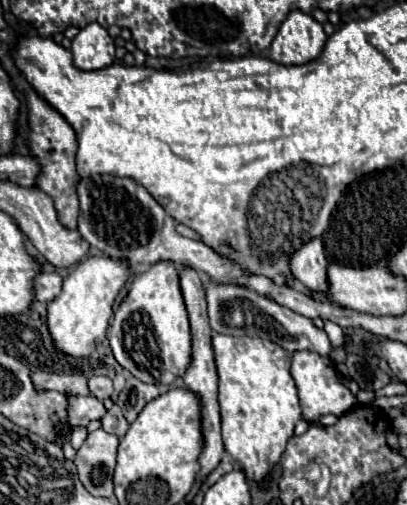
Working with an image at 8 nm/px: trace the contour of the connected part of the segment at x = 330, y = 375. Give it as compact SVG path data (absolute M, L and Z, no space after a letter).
M295 351L293 363L291 363L291 375L297 383L299 391L299 403L303 409L303 417L307 421L315 421L319 415L343 415L353 405L357 405L355 395L341 383L335 363L329 357L323 357L315 351Z

